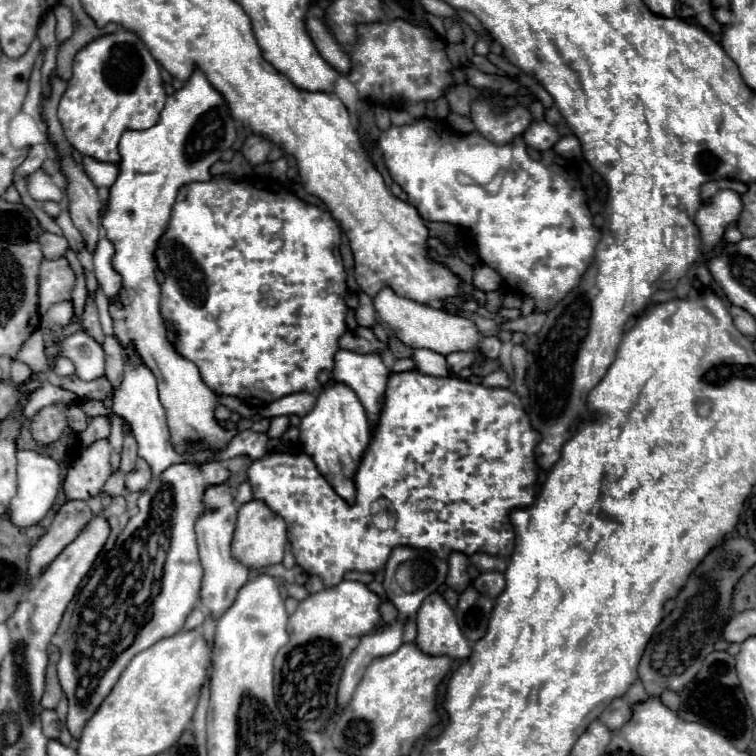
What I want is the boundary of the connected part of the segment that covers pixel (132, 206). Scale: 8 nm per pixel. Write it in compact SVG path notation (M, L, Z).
M195 68L191 78L183 84L183 88L175 90L171 96L167 96L165 108L161 112L159 122L153 128L147 130L129 130L121 136L119 140L119 152L121 152L121 162L119 162L119 176L115 184L109 188L109 202L103 212L101 224L107 232L107 238L115 246L113 254L113 270L121 276L121 296L117 298L117 304L109 302L109 314L113 318L113 330L115 338L119 344L129 344L133 340L133 348L137 348L137 356L149 364L149 370L157 378L157 388L159 388L159 400L167 412L167 424L171 432L173 446L179 454L189 454L197 450L223 450L232 438L238 433L237 429L225 430L219 426L215 420L215 408L219 406L219 398L213 390L205 386L205 382L199 376L197 366L191 360L185 360L179 352L175 352L175 346L167 338L167 326L161 318L159 312L159 284L155 280L155 246L159 236L165 232L169 218L171 218L171 206L175 202L177 190L183 184L189 182L201 182L209 180L209 168L215 164L221 154L231 148L231 144L237 138L237 128L235 120L229 112L229 106L225 98L209 84L205 74Z

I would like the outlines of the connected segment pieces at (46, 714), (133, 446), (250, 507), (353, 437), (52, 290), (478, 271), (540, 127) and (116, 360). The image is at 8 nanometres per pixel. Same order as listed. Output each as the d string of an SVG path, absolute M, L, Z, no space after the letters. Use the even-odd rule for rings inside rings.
M43 710L41 712L41 722L43 722L43 734L51 740L59 738L59 716L55 710Z
M123 420L123 426L125 426L125 442L123 442L123 450L121 450L121 470L131 472L137 462L137 442L133 438L133 432L131 432L127 420Z
M253 500L239 508L237 512L237 528L233 536L233 556L245 564L247 568L261 568L279 564L283 560L287 544L287 526L281 516L277 516L265 502Z
M339 382L335 386L321 390L315 408L301 418L299 430L301 430L301 436L299 436L301 450L313 458L319 472L327 478L333 490L347 504L353 504L355 502L353 478L371 440L371 426L367 422L365 408L361 406L355 392Z
M67 258L43 260L39 274L39 302L37 310L41 314L41 324L45 324L45 312L61 302L71 300L71 292L75 288L75 272L71 270Z
M479 264L473 268L473 286L483 292L501 290L501 276L493 268Z
M541 120L541 122L531 122L531 126L523 132L523 138L529 146L543 152L543 150L549 150L555 146L555 142L559 140L559 134L557 134L555 126Z
M107 336L103 342L103 350L105 350L105 376L111 382L113 390L119 388L121 380L123 380L123 360L121 360L121 346L117 344L117 340L113 336Z

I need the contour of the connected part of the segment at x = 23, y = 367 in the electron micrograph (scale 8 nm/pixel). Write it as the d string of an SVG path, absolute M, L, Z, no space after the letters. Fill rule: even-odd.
M17 360L13 362L13 368L11 368L11 380L13 380L13 382L21 384L29 374L31 374L31 370L29 370L29 366L27 366L27 364L17 362Z

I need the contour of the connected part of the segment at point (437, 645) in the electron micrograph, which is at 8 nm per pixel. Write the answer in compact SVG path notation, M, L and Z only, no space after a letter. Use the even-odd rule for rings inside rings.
M437 592L429 594L423 600L423 604L421 604L419 612L417 612L417 640L415 642L425 654L431 654L431 656L447 654L447 656L453 656L453 658L467 658L471 654L471 646L469 646L469 642L465 640L465 636L459 630L453 608Z

